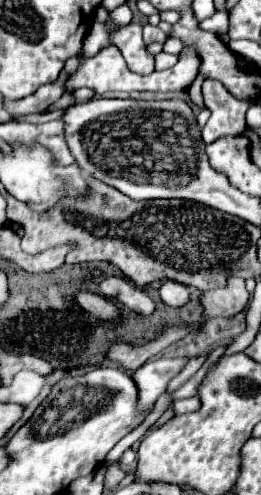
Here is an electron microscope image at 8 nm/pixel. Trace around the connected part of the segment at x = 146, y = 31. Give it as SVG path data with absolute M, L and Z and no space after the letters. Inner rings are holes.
M145 25L143 27L143 39L145 43L163 43L167 39L167 35L159 29L159 27L153 27L153 25Z

